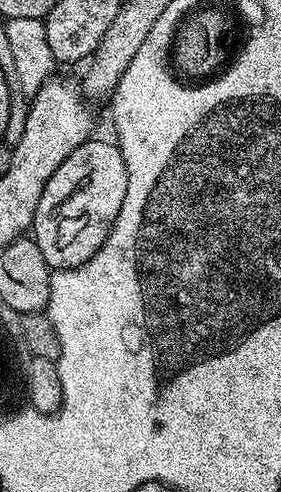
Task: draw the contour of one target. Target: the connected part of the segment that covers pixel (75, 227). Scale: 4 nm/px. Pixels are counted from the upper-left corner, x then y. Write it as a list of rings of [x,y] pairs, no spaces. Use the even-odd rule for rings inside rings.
[[[89,140],[78,146],[53,172],[49,184],[45,184],[45,192],[41,192],[41,204],[37,204],[33,237],[37,248],[41,248],[41,256],[45,256],[47,265],[55,270],[72,270],[85,264],[105,244],[117,216],[121,212],[121,204],[127,193],[127,165],[118,145],[111,142],[95,142]]]

